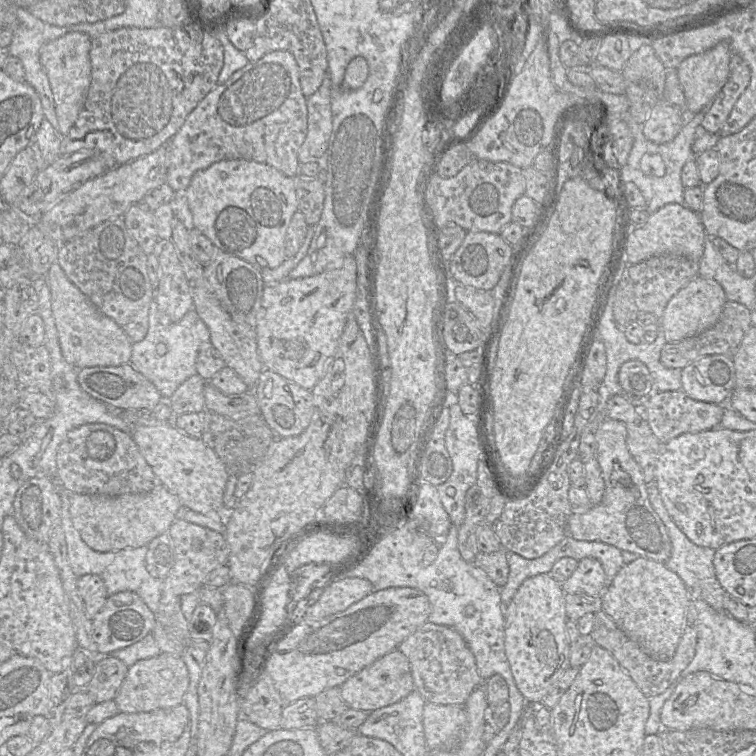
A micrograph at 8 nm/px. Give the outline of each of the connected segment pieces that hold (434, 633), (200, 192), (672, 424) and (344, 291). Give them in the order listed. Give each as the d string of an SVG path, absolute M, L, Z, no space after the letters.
M427 621L401 642L397 649L407 657L414 689L426 703L464 706L470 694L483 682L467 643L450 627Z
M228 159L197 171L186 189L194 228L222 252L250 263L258 270L276 268L285 260L285 238L292 216L298 211L295 180L266 164L244 159Z
M683 390L655 391L646 402L642 403L641 409L643 418L662 444L684 433L700 432L718 427L723 411L724 404L696 401Z
M353 255L346 256L344 260L335 268L324 271L314 276L297 279L283 279L275 285L265 285L264 283L262 307L260 310L260 320L258 321L258 324L255 329L257 337L257 349L260 359L264 365L264 369L269 369L286 378L287 380L298 384L304 389L312 390L324 375L324 369L326 364L328 364L328 360L331 360L332 356L336 352L339 340L344 331L344 327L353 309L353 304L356 297L356 285L357 267Z

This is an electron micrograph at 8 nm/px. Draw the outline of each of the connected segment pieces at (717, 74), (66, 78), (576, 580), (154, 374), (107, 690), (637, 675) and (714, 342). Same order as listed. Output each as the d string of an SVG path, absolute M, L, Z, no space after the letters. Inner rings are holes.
M727 42L684 59L676 68L685 95L685 112L709 109L729 79L732 52Z
M82 32L66 33L40 49L40 60L51 86L61 136L67 135L75 124L90 87L90 49L91 38Z
M586 557L578 561L572 575L561 583L565 594L586 593L591 596L602 596L606 588L606 576L601 563Z
M153 299L149 310L148 332L142 341L132 344L130 364L156 387L163 400L169 400L185 380L197 374L198 353L202 344L209 342L211 343L210 332L195 308L188 311L177 323L163 326L159 319L157 302ZM159 343L167 347L167 352L163 356L158 355L156 351Z
M100 656L91 682L84 688L95 704L114 700L126 677L128 666L112 656Z
M690 601L687 608L686 626L683 635L674 656L669 661L656 660L651 657L636 642L628 638L603 610L594 614L595 622L590 635L597 645L612 654L623 670L636 683L641 692L649 699L662 694L668 689L695 656L698 612L693 601Z
M727 300L719 319L712 327L677 342L666 342L661 350L661 363L667 368L683 369L692 361L706 355L721 354L732 358L737 352L745 333L752 326L750 314L751 310L744 305Z

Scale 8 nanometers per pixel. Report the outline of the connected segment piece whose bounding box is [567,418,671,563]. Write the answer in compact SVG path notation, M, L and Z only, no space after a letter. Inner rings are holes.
M607 418L596 432L596 459L600 465L605 490L602 500L588 510L573 510L567 522L567 535L576 540L613 545L641 557L665 563L671 555L667 529L648 499L642 471L626 444L627 430L618 420Z

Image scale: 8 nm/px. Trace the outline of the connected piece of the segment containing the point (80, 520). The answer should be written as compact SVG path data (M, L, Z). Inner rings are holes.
M165 487L148 493L101 496L69 493L70 515L83 541L94 551L110 552L133 549L148 545L154 538L166 533L176 520L178 510L183 507L179 498Z

